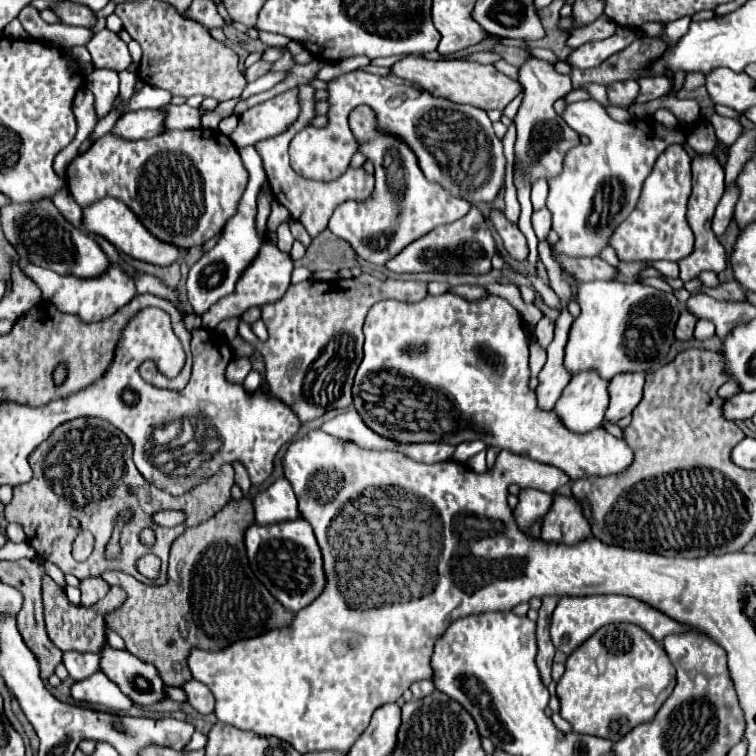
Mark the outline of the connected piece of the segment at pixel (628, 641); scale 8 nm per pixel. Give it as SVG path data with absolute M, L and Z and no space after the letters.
M608 624L578 646L566 660L566 672L558 680L560 716L570 722L574 732L610 738L618 742L630 730L650 722L676 686L676 670L664 648L634 624Z

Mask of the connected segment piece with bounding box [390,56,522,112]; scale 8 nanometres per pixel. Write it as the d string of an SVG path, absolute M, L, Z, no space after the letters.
M406 56L400 62L396 62L390 68L390 72L412 84L418 84L436 98L446 98L458 104L470 104L482 110L502 112L512 102L512 98L522 90L518 80L504 76L494 66L484 66L468 60L428 60L424 56Z

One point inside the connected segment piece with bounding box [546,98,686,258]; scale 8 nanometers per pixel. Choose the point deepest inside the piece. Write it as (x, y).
(600, 184)

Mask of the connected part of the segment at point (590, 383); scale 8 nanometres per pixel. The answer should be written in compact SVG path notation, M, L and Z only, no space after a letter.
M596 370L574 374L554 406L560 420L572 432L590 432L598 428L610 402L608 384L610 382L604 380Z

